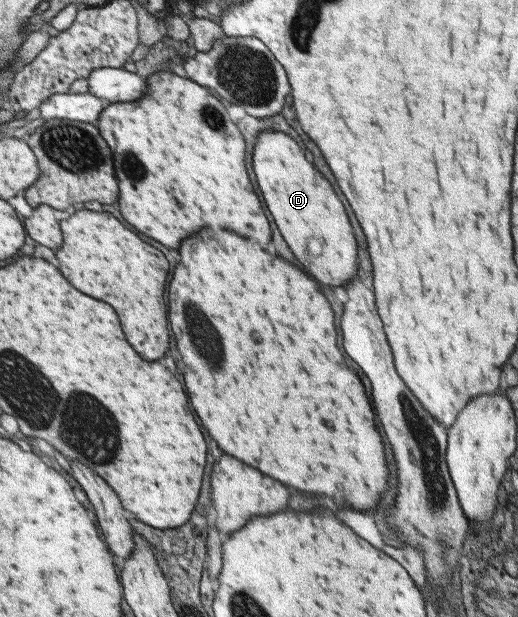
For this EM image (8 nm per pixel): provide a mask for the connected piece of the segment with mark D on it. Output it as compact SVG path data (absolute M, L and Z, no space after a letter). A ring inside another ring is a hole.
M262 131L256 137L258 139L254 143L254 153L252 153L252 171L258 181L256 187L260 189L260 193L264 193L264 205L268 205L268 211L272 213L272 219L274 219L282 239L286 241L288 249L300 261L300 265L304 267L304 271L310 277L316 277L316 281L320 281L322 285L332 285L332 287L344 285L346 281L350 281L356 275L358 257L356 257L356 243L354 243L350 223L346 219L346 213L344 213L336 193L332 191L328 181L312 167L312 163L308 163L304 159L302 151L288 135L276 133L276 131L274 133Z

